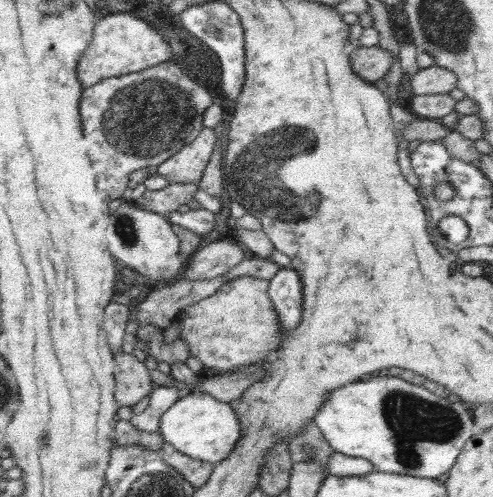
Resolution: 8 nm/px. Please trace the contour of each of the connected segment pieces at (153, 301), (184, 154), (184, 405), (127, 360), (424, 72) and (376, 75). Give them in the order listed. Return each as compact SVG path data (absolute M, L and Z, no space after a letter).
M226 273L212 280L190 281L179 277L172 284L155 288L138 304L135 315L138 326L153 324L161 330L177 320L178 313L203 298L212 296L229 279Z
M204 127L190 144L182 147L174 156L170 156L168 160L159 164L156 174L168 179L169 183L199 183L206 164L212 158L214 146L216 146L216 131L213 128Z
M191 392L179 398L160 417L160 430L163 440L172 444L184 456L192 460L202 460L212 464L212 468L222 463L234 451L240 439L240 422L236 412L225 402L218 401L208 393Z
M121 352L113 354L113 357L116 361L113 368L116 402L120 406L132 407L150 394L154 382L146 365L133 354Z
M436 65L420 69L410 79L415 95L449 94L457 87L458 82L454 72Z
M377 45L370 47L358 47L350 49L352 69L358 73L366 82L375 83L392 68L396 62L394 53Z

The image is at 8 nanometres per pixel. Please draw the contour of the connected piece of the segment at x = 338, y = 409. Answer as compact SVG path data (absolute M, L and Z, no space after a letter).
M384 375L368 376L332 390L313 422L334 451L364 458L374 466L374 471L436 480L454 466L465 442L477 432L473 415L464 402L451 402L432 394L427 388Z

